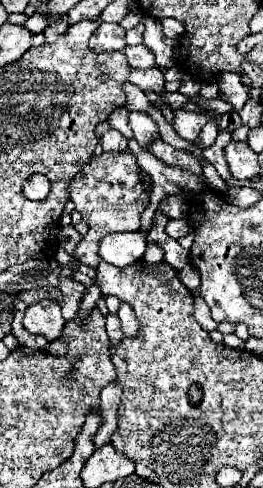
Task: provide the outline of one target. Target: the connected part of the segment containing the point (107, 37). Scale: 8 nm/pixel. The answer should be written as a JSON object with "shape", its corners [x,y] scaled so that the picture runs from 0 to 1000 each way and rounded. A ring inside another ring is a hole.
{"shape":[[[384,43],[369,64],[346,72],[338,80],[338,96],[361,109],[392,109],[392,105],[452,105],[468,100],[475,88],[475,59],[445,47],[399,47]]]}

